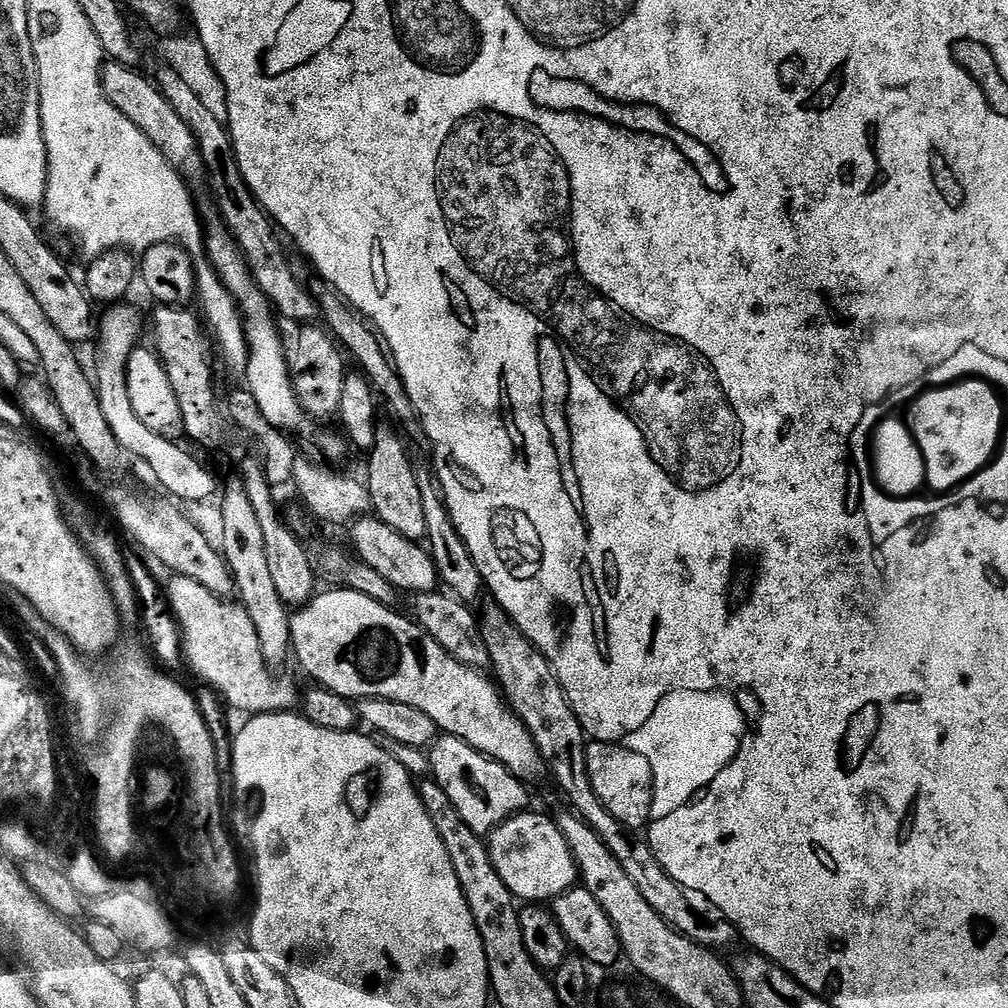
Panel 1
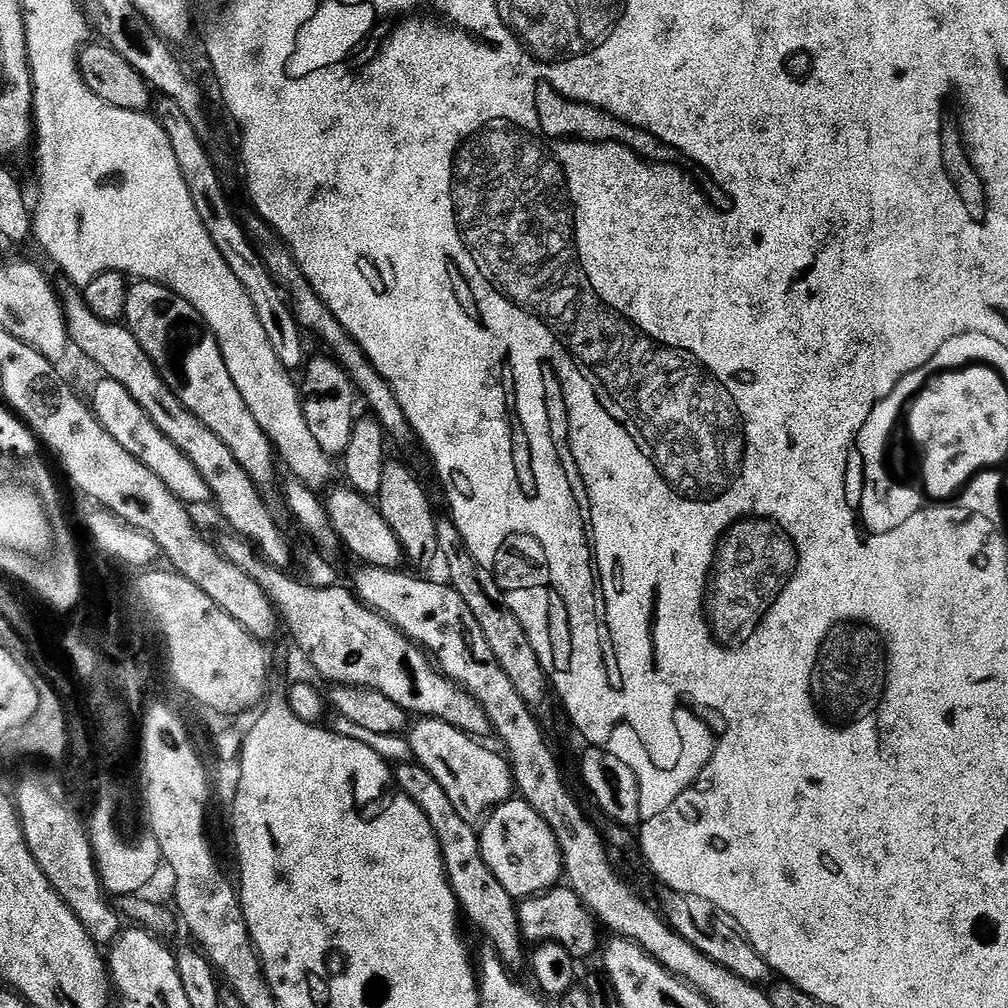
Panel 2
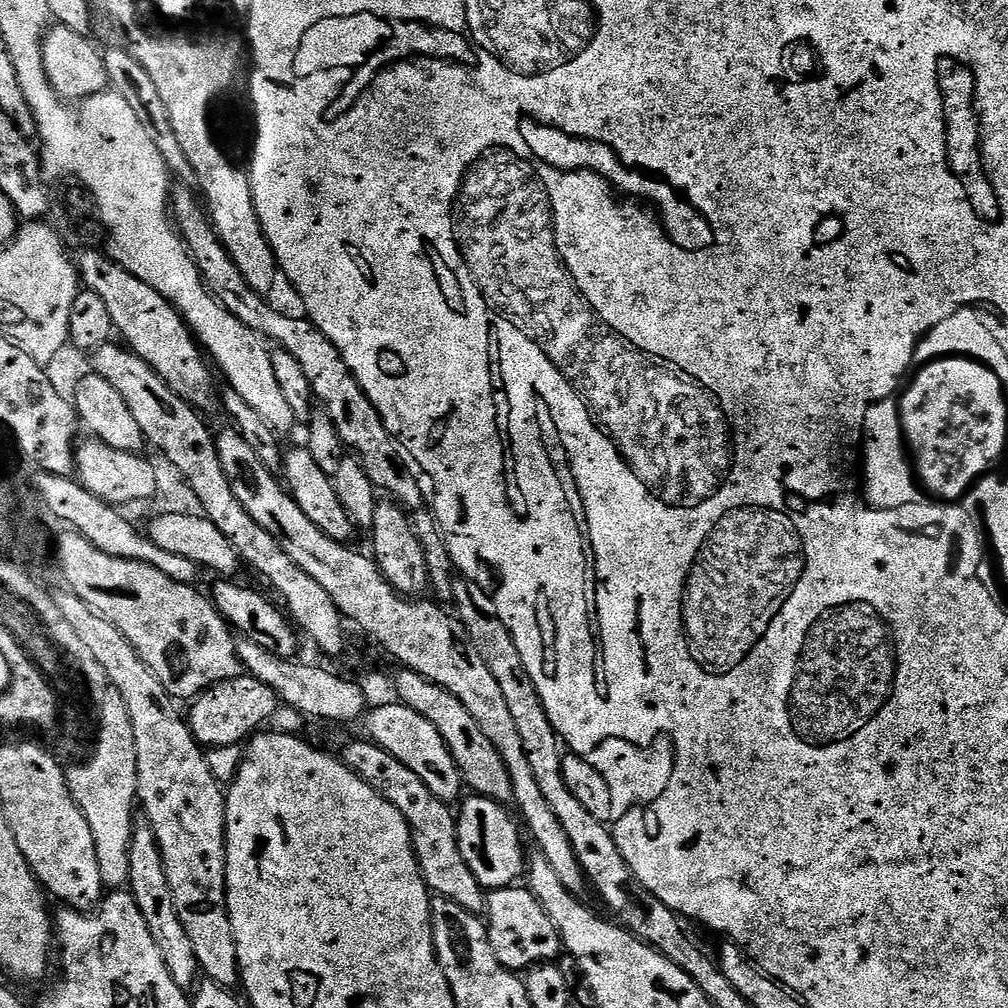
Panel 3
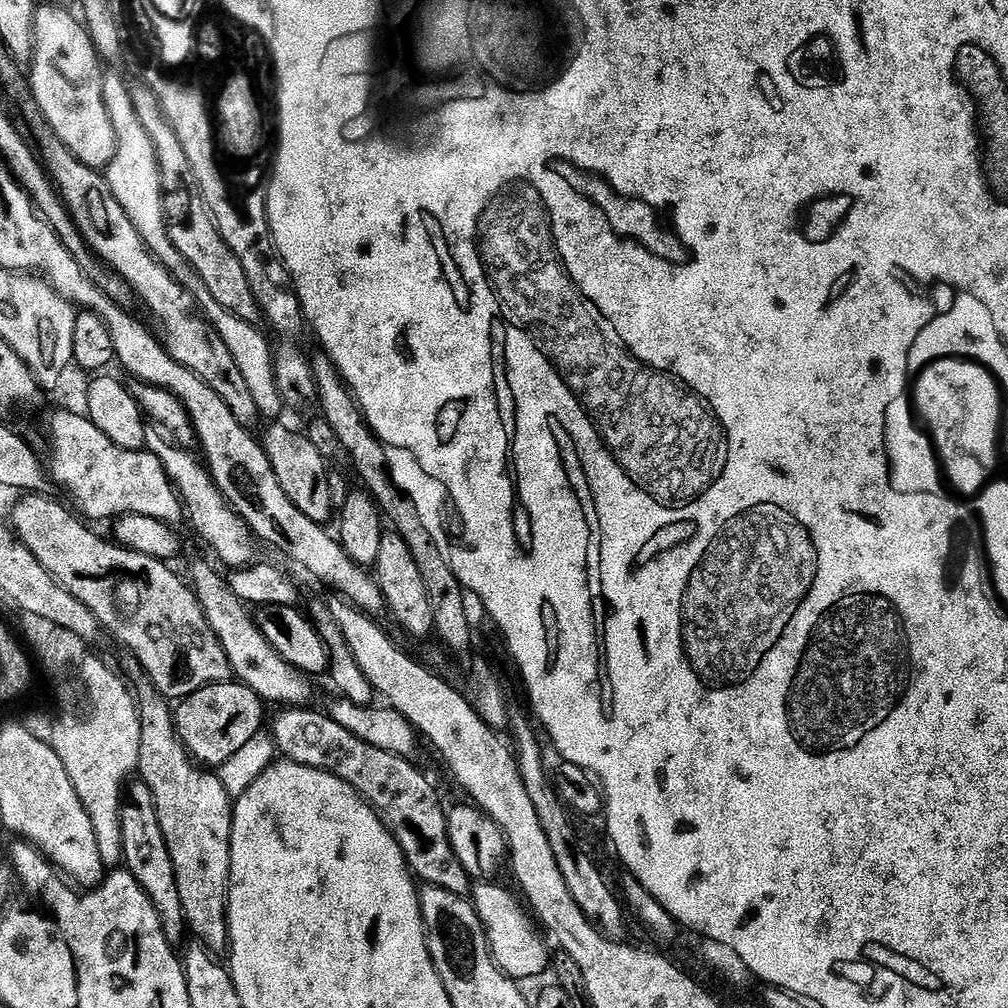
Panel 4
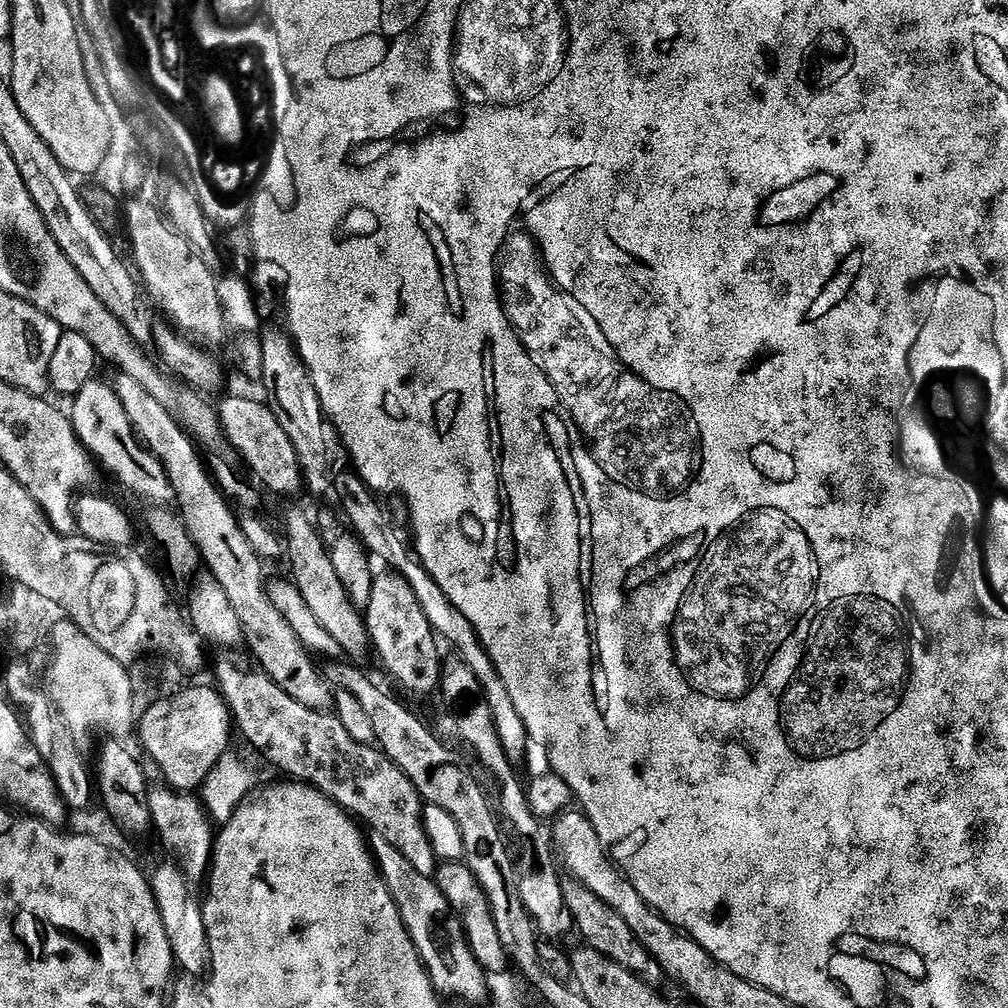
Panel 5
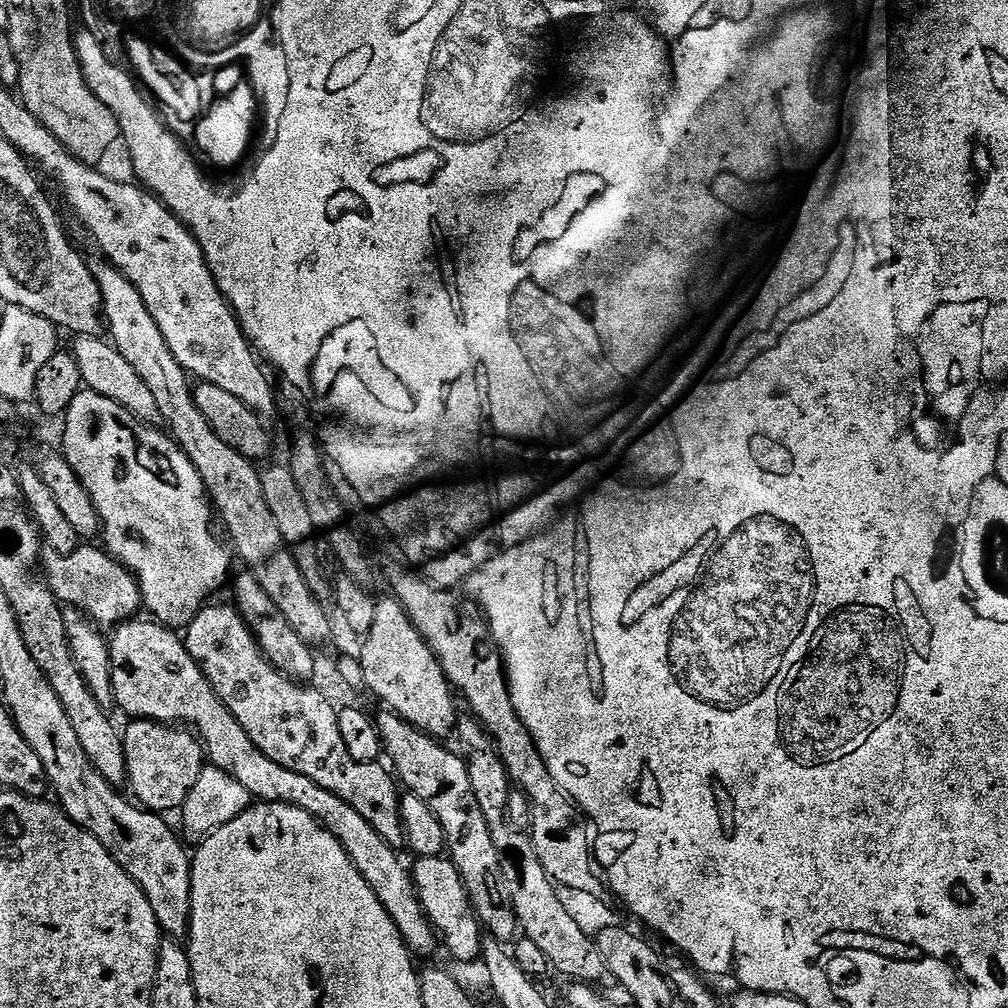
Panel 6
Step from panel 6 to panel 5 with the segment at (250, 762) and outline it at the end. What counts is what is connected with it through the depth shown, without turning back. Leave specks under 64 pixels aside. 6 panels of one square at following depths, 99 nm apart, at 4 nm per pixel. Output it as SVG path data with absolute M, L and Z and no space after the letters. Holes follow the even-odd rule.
M378 832L371 833L370 851L375 859L376 867L380 869L380 877L390 890L400 914L406 914L406 908L436 908L438 910L436 920L432 920L432 942L440 956L436 956L436 960L423 960L428 969L428 976L432 979L432 987L444 998L457 996L468 1004L480 1004L483 1000L485 1003L489 999L486 973L477 963L464 925L455 915L450 914L448 900L435 879L418 874L418 871L410 866L410 862L406 862L406 858L390 842L386 842L386 839Z

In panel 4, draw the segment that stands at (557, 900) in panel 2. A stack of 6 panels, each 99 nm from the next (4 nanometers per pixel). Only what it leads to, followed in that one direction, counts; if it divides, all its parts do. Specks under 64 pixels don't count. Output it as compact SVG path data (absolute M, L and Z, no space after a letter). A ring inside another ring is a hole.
M475 883L470 890L470 903L481 922L488 955L508 979L523 982L547 970L548 954L537 925L506 889L494 884Z

